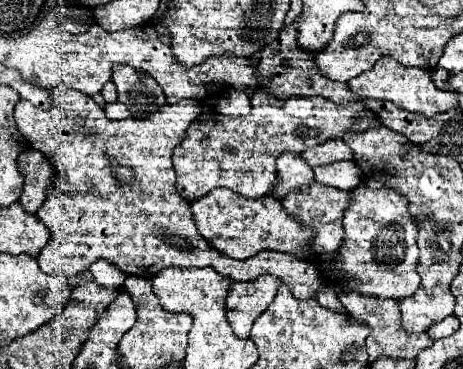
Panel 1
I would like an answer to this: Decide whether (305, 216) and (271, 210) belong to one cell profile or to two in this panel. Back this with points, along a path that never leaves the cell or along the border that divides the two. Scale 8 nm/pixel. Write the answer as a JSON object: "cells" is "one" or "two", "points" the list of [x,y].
{"cells":"two","points":[[281,201],[285,211],[301,227],[309,228],[313,231],[314,237],[310,242],[311,255]]}

